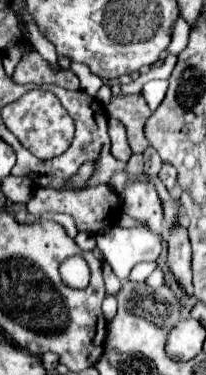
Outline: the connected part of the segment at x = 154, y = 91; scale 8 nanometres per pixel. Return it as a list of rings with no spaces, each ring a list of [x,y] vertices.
[[[165,79],[149,81],[149,83],[145,83],[145,87],[143,87],[143,97],[145,97],[145,101],[149,103],[151,111],[155,111],[155,109],[159,107],[159,103],[161,103],[163,97],[165,97],[165,93],[167,93],[167,81],[165,81]]]

